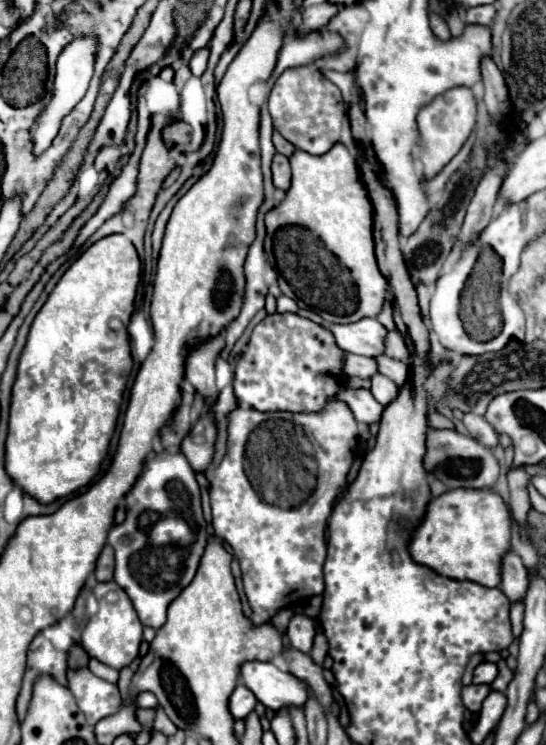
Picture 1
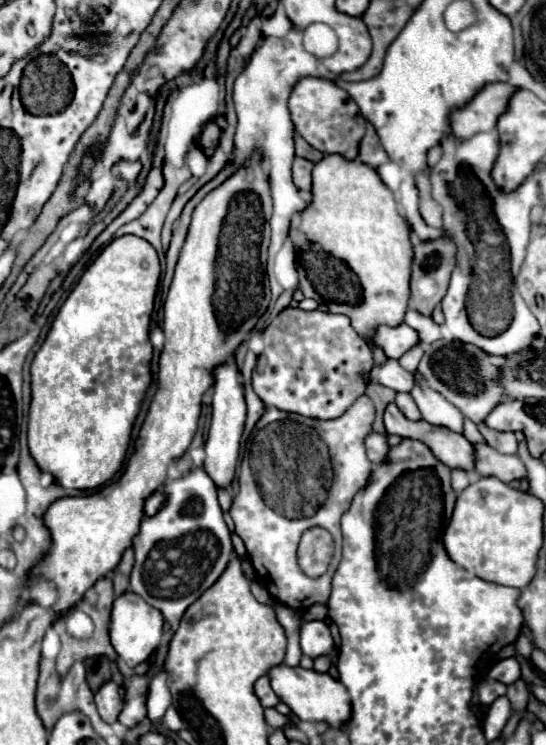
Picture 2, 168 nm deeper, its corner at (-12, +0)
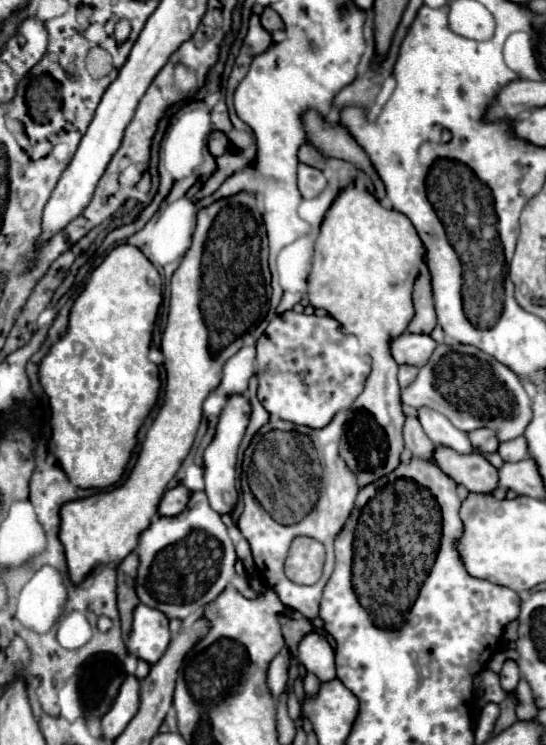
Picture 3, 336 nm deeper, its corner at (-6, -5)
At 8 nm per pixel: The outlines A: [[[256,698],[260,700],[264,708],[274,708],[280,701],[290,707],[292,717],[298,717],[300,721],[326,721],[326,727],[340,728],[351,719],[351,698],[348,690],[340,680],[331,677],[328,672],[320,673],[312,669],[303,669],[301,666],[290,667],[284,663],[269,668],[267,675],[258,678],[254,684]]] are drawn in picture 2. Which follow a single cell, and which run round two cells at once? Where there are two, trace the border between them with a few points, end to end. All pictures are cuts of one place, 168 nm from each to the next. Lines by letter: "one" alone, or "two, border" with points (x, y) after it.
A: two, border (267, 675), (268, 684), (279, 701)

